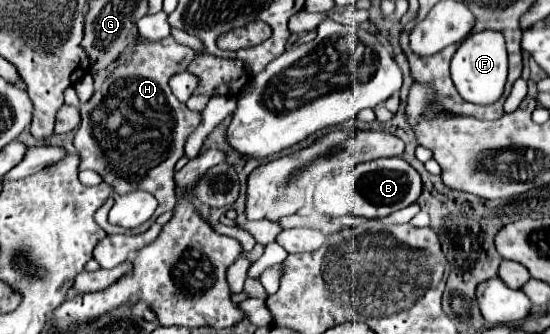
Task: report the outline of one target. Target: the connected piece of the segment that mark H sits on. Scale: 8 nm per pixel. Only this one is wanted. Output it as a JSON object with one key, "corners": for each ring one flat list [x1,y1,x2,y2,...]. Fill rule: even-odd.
{"corners":[[173,36,155,42,137,38,131,58,125,64,117,66,101,84,101,88,97,88,93,96,85,104,81,104,81,124,73,140,81,158,79,168,95,170,97,174,101,174,103,182,107,182,117,194,145,190,153,194,159,202,153,218,129,230,121,226,111,226,107,222,107,214,113,206,113,198,107,198,105,204,95,212,95,222,107,234,143,234,145,230,149,230,159,214,177,206,173,182,175,162,183,156,185,142,189,134,199,126,201,114,189,110,173,96,169,88,169,78,177,72,183,72,193,56,193,48,175,42],[95,126,105,128,105,132,101,132,105,136,95,136]]}

